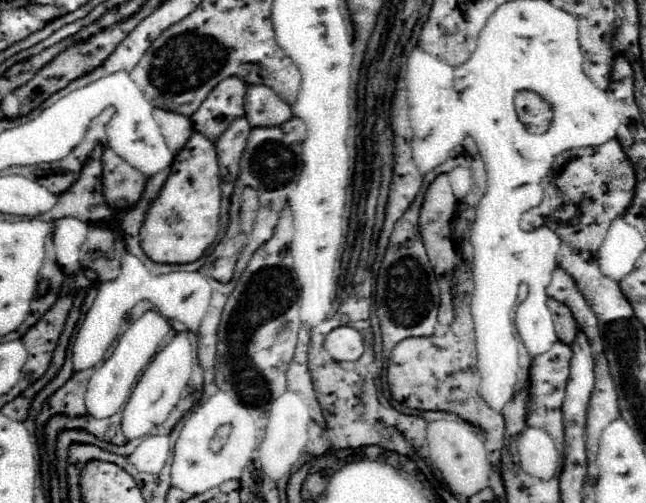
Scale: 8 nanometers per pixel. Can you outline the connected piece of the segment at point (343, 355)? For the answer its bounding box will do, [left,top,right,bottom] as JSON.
[324,327,364,361]

